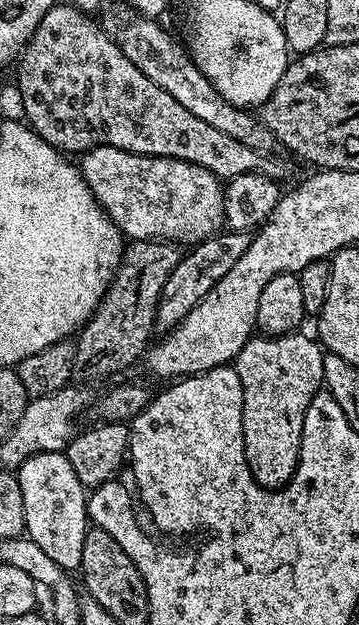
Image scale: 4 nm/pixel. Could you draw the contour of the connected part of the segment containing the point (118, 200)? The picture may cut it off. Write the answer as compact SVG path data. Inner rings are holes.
M110 146L86 150L82 158L81 175L126 239L196 244L225 226L225 186L207 168L178 158L152 158Z

